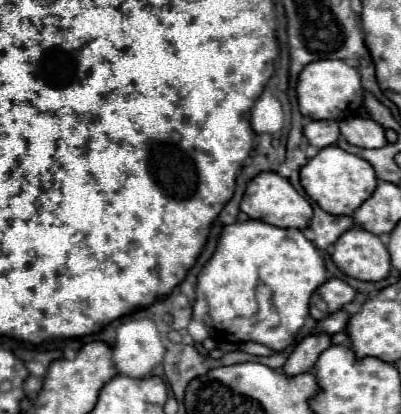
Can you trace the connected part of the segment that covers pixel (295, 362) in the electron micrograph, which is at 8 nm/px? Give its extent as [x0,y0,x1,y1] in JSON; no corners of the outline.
[284,335,330,375]

